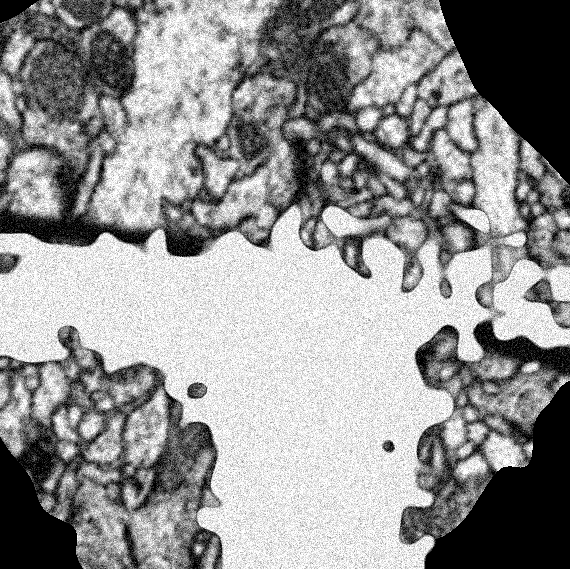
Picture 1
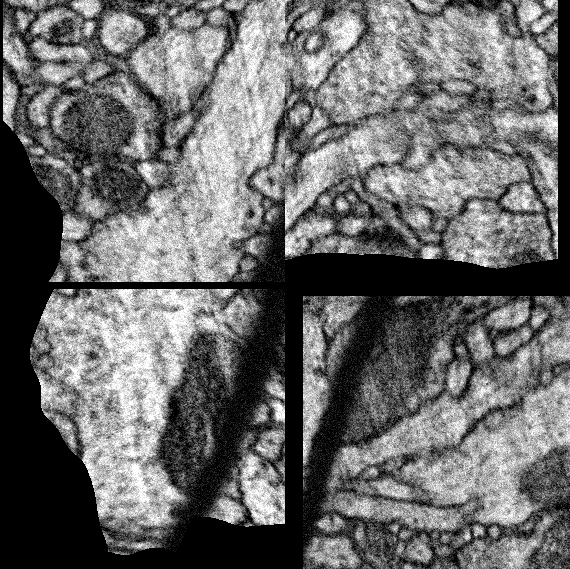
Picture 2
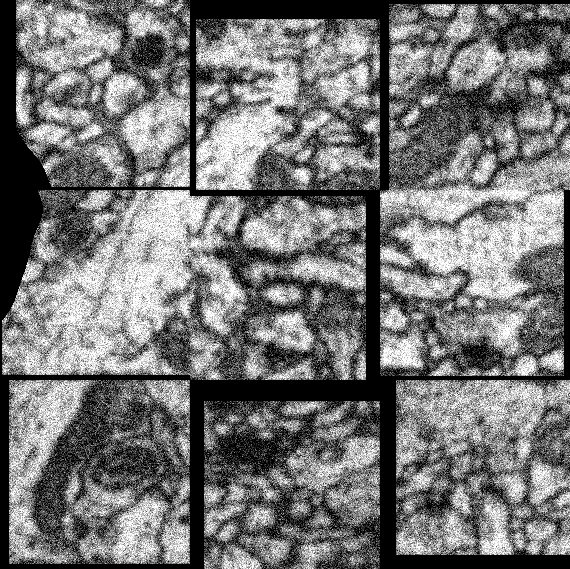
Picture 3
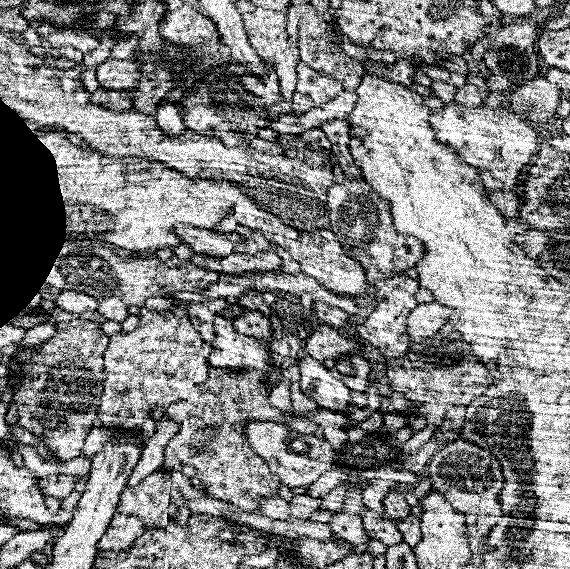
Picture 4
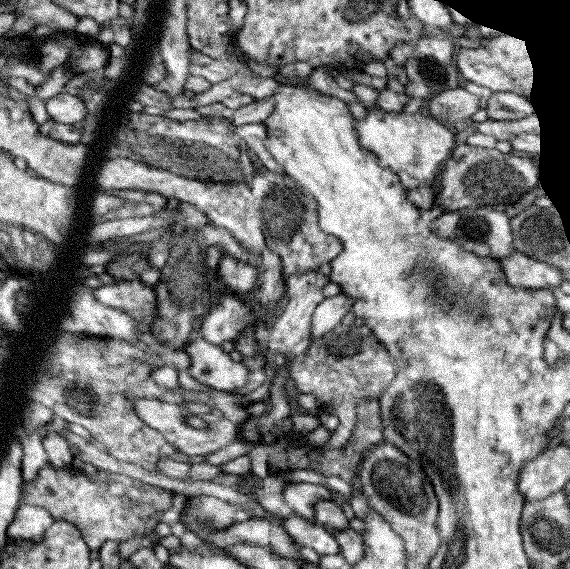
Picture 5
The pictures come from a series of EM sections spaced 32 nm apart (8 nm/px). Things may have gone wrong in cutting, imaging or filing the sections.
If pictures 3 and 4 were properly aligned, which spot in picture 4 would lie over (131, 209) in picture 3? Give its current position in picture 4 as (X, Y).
(500, 229)

